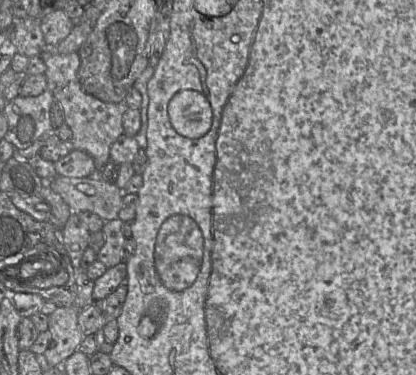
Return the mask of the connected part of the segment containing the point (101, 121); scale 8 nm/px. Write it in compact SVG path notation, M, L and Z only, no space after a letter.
M48 48L41 55L46 65L45 76L47 87L51 91L55 103L59 104L64 112L64 122L73 134L73 150L87 153L101 169L110 161L112 144L124 134L123 115L127 110L125 103L106 103L87 94L78 80L80 58L78 53L60 54L55 48Z

